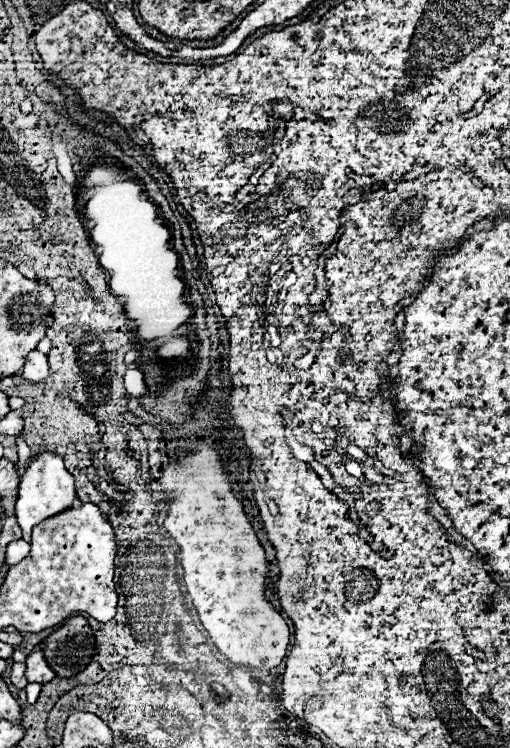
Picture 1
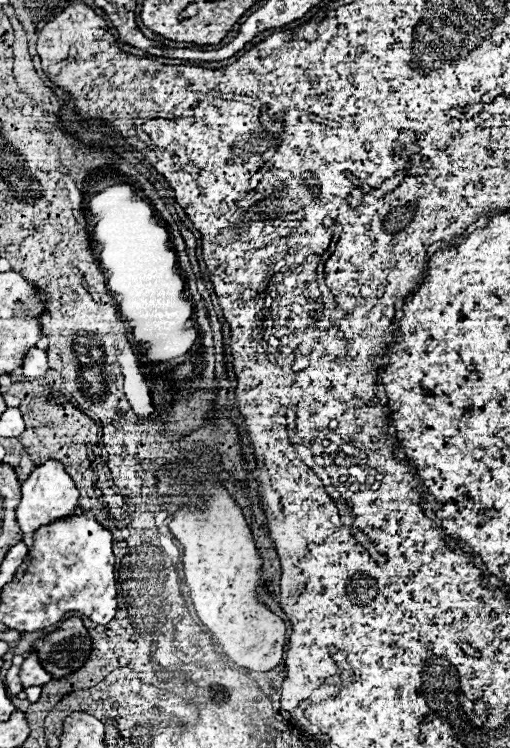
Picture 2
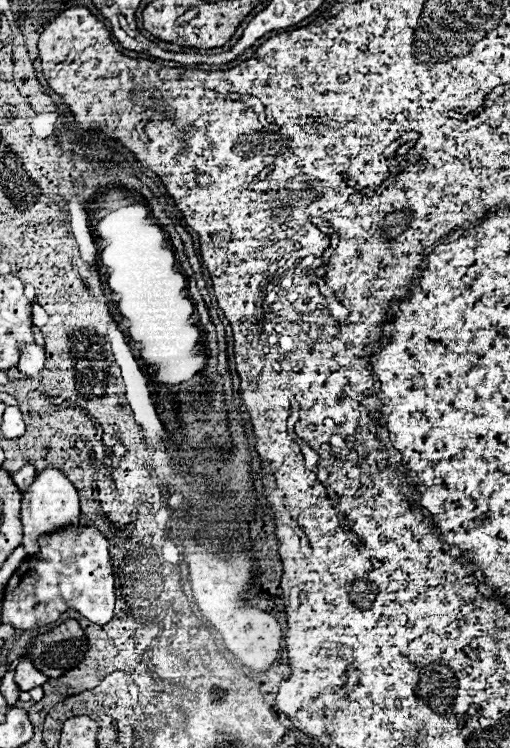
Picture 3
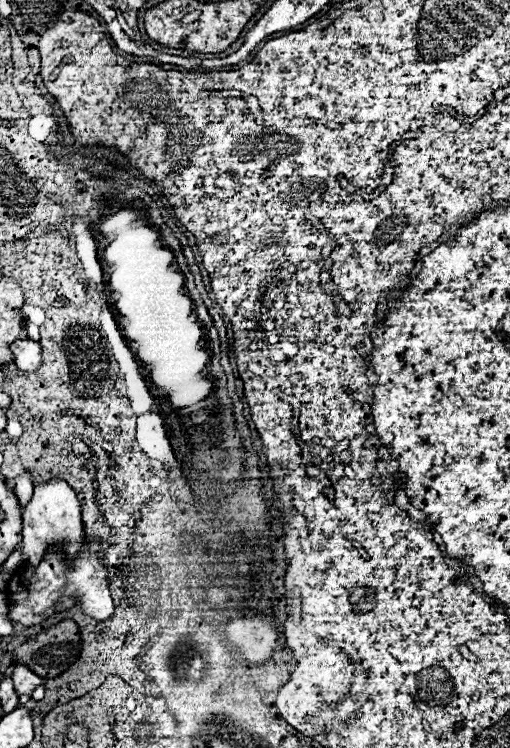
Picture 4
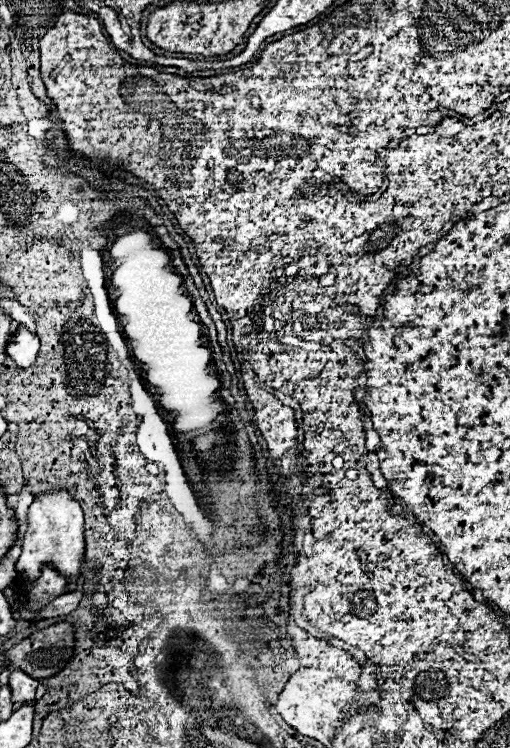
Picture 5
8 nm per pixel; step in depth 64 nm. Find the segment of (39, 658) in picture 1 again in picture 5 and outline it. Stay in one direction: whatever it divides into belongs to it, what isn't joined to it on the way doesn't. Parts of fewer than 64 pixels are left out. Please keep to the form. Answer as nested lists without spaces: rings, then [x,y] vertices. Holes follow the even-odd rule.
[[[14,670],[10,674],[10,688],[12,688],[12,700],[14,702],[30,702],[34,700],[34,692],[40,680],[28,676],[22,670]]]

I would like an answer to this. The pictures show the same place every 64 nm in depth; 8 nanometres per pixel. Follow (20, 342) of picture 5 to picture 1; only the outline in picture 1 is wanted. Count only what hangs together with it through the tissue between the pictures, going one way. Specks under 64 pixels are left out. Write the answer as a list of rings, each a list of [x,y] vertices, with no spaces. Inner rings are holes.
[[[30,352],[28,354],[28,364],[22,370],[22,378],[30,380],[30,382],[42,382],[46,380],[46,376],[50,374],[50,366],[48,366],[48,356],[42,352]]]

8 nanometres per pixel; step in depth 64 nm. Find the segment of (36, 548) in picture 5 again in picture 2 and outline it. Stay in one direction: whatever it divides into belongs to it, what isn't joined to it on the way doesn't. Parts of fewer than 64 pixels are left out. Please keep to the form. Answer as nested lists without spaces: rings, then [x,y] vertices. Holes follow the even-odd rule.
[[[46,460],[44,464],[34,466],[30,476],[22,482],[22,500],[16,508],[18,524],[24,532],[26,546],[32,548],[32,536],[34,536],[36,528],[40,528],[44,524],[50,524],[56,518],[72,516],[72,512],[76,512],[76,506],[78,506],[78,490],[74,486],[74,480],[66,474],[62,462]]]

